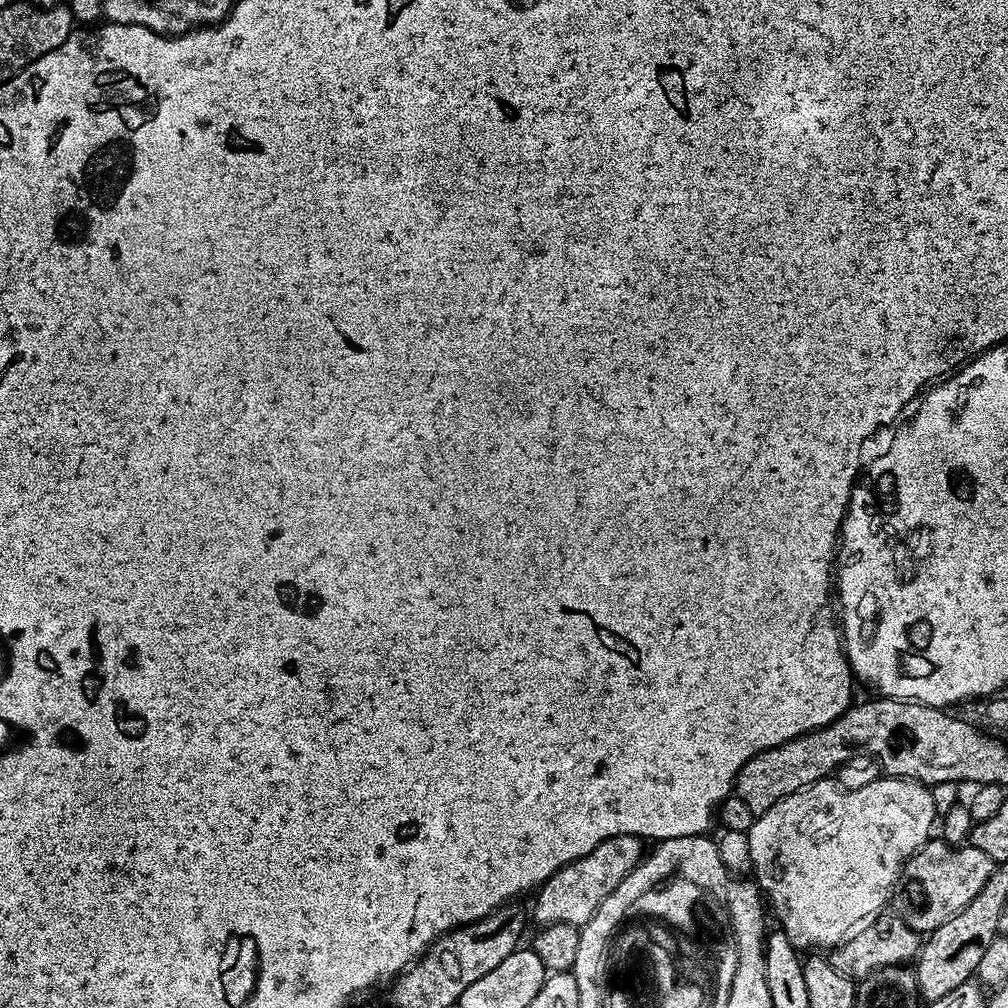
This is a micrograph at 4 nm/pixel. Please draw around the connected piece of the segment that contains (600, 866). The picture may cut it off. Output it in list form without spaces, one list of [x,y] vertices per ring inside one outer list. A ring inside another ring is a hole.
[[[622,834],[614,838],[606,838],[590,854],[562,866],[558,871],[540,885],[536,896],[536,924],[575,924],[577,926],[587,923],[589,918],[598,910],[604,898],[636,866],[646,855],[645,841],[639,836]]]

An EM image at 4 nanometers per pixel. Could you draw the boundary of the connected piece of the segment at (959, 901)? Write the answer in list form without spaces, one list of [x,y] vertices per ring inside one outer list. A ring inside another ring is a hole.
[[[940,838],[929,839],[904,863],[894,889],[895,911],[917,934],[931,934],[977,897],[995,865],[988,854],[971,844],[953,846]]]

